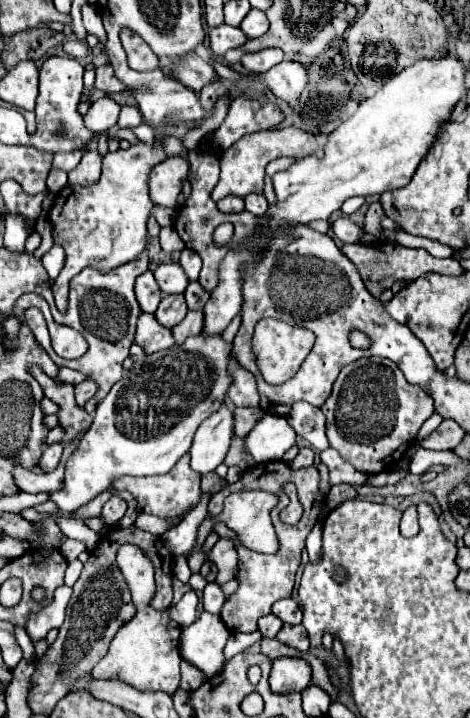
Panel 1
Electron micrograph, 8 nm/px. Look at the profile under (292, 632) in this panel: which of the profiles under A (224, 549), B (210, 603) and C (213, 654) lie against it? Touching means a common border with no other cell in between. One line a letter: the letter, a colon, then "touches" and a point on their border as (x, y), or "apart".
A: apart
B: apart
C: apart

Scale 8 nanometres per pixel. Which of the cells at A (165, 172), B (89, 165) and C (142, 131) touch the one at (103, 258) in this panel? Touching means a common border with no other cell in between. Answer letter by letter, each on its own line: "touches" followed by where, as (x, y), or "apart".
A: touches (147, 181)
B: touches (92, 183)
C: touches (148, 144)

